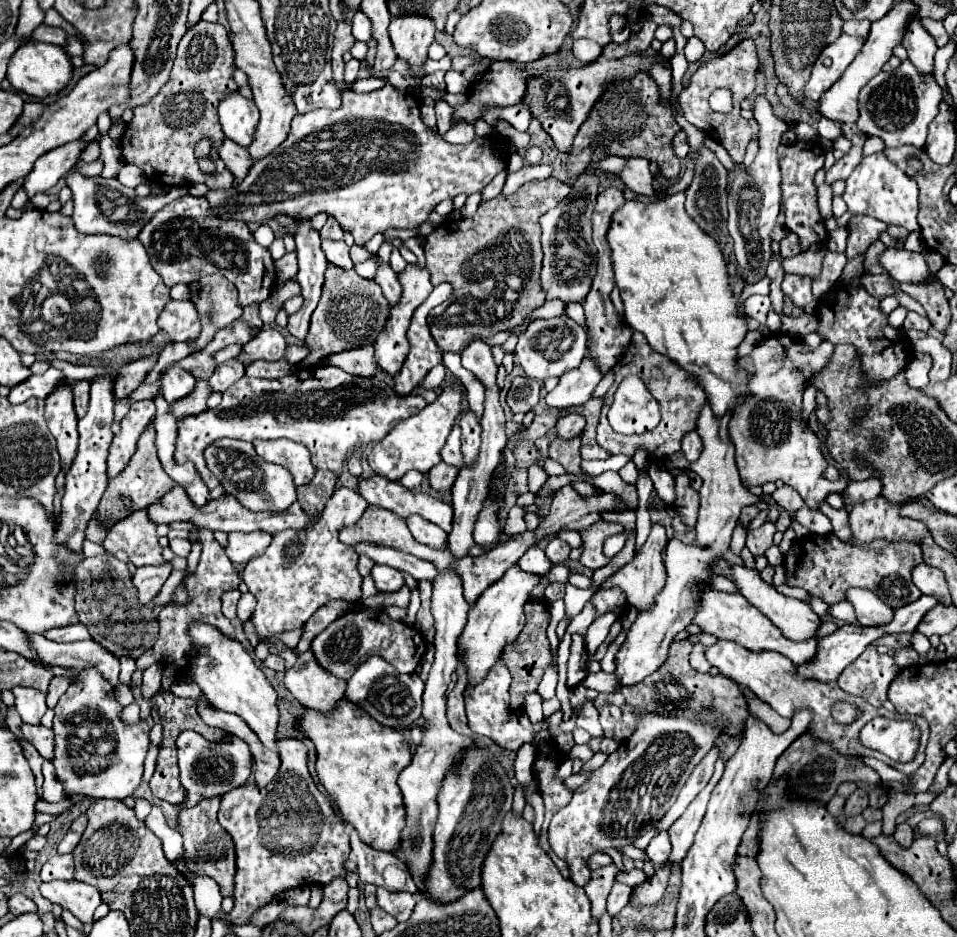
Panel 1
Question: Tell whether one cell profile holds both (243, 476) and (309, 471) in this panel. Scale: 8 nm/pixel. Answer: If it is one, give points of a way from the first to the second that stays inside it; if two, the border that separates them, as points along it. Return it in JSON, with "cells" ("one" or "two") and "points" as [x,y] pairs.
{"cells":"two","points":[[253,446],[255,452],[261,458],[264,458],[267,462],[283,466],[283,468],[286,468],[289,472],[291,472],[295,484],[298,487]]}

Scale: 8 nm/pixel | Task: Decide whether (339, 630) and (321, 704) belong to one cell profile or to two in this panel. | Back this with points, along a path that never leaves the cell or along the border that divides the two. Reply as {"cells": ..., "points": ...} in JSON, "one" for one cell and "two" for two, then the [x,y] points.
{"cells":"two","points":[[310,649],[313,651],[319,666],[322,666],[327,672],[334,674],[337,678],[347,681]]}

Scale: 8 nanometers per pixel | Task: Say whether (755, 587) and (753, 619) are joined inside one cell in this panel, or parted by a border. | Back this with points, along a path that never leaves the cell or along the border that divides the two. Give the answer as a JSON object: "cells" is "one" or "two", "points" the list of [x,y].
{"cells":"two","points":[[738,593],[742,594],[757,610],[760,610],[764,617],[769,618],[775,626],[778,626],[780,633],[783,633],[783,636],[788,639]]}

